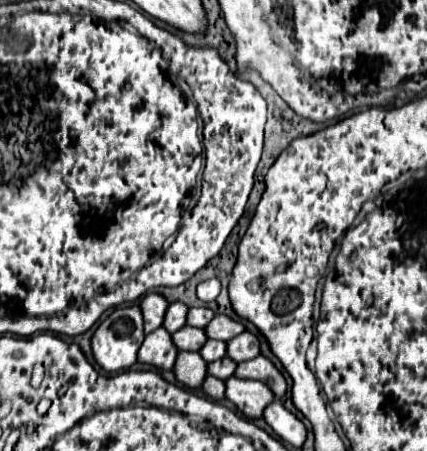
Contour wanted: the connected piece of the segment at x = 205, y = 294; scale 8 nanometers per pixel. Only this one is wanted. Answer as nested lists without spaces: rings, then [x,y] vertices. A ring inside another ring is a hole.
[[[209,279],[209,281],[199,283],[199,287],[197,287],[197,297],[199,297],[201,301],[209,303],[209,301],[215,301],[215,297],[219,295],[219,291],[221,291],[219,279]]]

